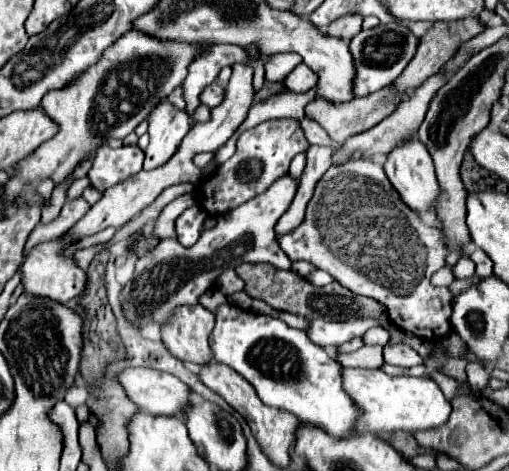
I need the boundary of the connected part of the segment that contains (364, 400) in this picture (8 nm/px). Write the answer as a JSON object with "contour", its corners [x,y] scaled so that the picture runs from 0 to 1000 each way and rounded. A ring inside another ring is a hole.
{"contour":[[[680,781],[672,790],[676,828],[688,845],[707,862],[711,883],[703,887],[703,917],[821,917],[849,913],[880,896],[884,887],[884,854],[872,845],[864,820],[849,798],[762,798],[750,786],[711,786],[711,781]]]}

